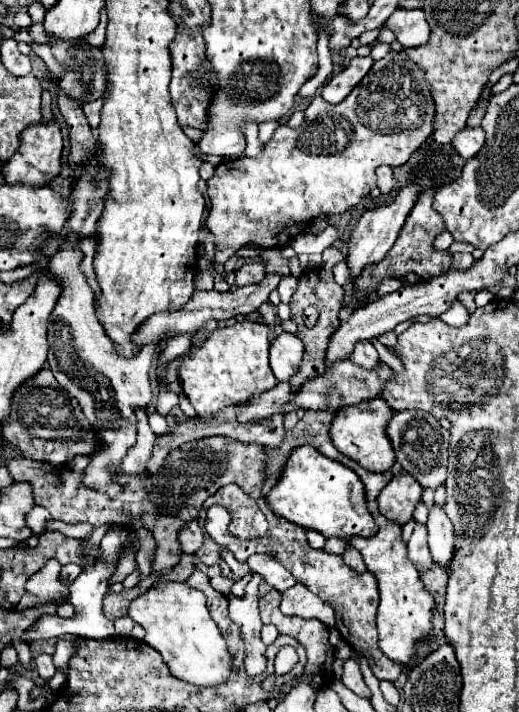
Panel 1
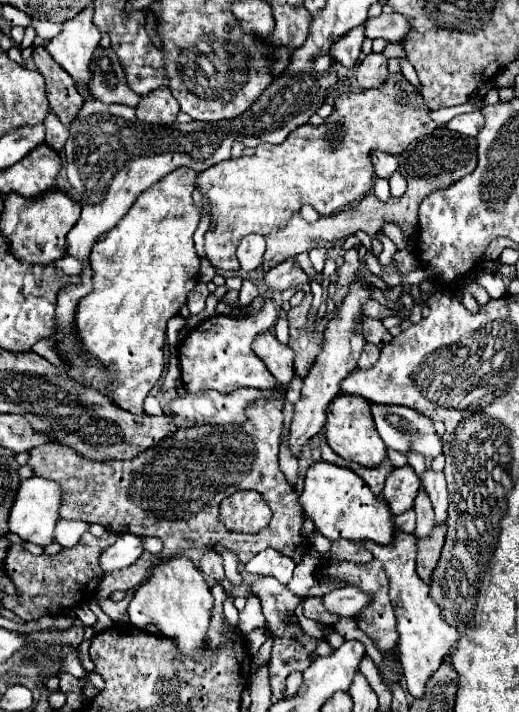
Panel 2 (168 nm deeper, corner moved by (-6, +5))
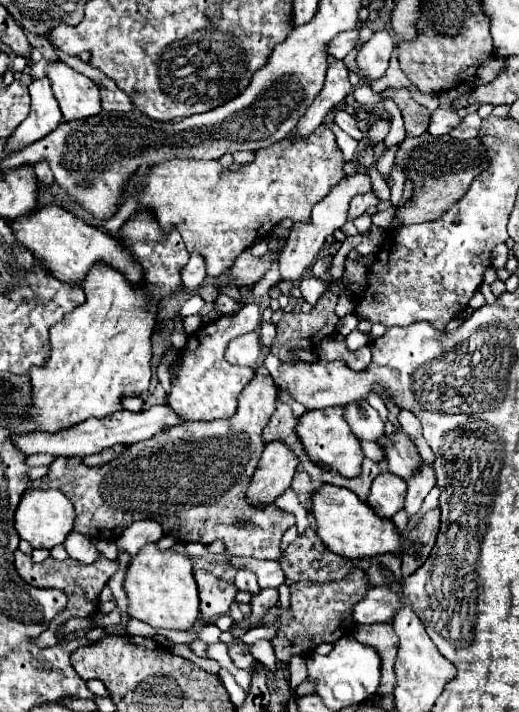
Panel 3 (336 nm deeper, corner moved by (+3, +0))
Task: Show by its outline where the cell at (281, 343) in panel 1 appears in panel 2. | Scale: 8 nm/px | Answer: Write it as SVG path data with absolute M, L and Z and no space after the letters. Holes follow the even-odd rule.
M272 331L260 333L260 337L256 337L256 341L252 343L252 351L256 353L256 357L264 359L264 365L278 383L290 383L290 379L294 377L294 351L288 345L278 343Z

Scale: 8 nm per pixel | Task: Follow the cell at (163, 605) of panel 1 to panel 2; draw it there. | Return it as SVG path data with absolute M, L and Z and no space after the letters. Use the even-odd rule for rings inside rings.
M176 555L152 569L152 575L136 589L128 613L132 625L140 629L154 625L162 635L172 637L182 655L200 657L204 655L204 635L208 631L212 603L210 587L192 559L188 555Z

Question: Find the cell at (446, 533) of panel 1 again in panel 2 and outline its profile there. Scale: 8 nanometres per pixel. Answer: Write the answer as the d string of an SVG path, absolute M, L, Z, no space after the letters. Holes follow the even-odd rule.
M426 467L426 471L422 473L422 483L424 483L424 489L434 505L434 511L436 511L436 523L446 523L448 519L448 491L446 491L446 479L444 479L444 473L438 473L434 471L432 467Z

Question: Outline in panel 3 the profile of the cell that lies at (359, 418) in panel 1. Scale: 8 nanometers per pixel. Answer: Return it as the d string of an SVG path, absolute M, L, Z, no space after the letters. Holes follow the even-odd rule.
M327 408L327 410L311 410L305 412L299 418L297 424L297 434L307 450L307 454L311 456L313 462L319 462L321 466L329 468L329 470L337 470L339 474L345 474L347 478L355 478L359 476L361 464L363 464L363 450L361 450L361 442L357 440L355 434L351 434L347 420L343 418L343 408Z

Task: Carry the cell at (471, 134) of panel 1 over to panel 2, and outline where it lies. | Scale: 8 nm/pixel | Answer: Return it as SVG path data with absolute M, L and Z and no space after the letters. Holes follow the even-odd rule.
M480 111L462 113L462 115L456 115L454 119L450 119L446 127L448 127L450 131L460 131L460 133L464 133L464 135L476 137L478 131L484 127L484 117L482 117Z

